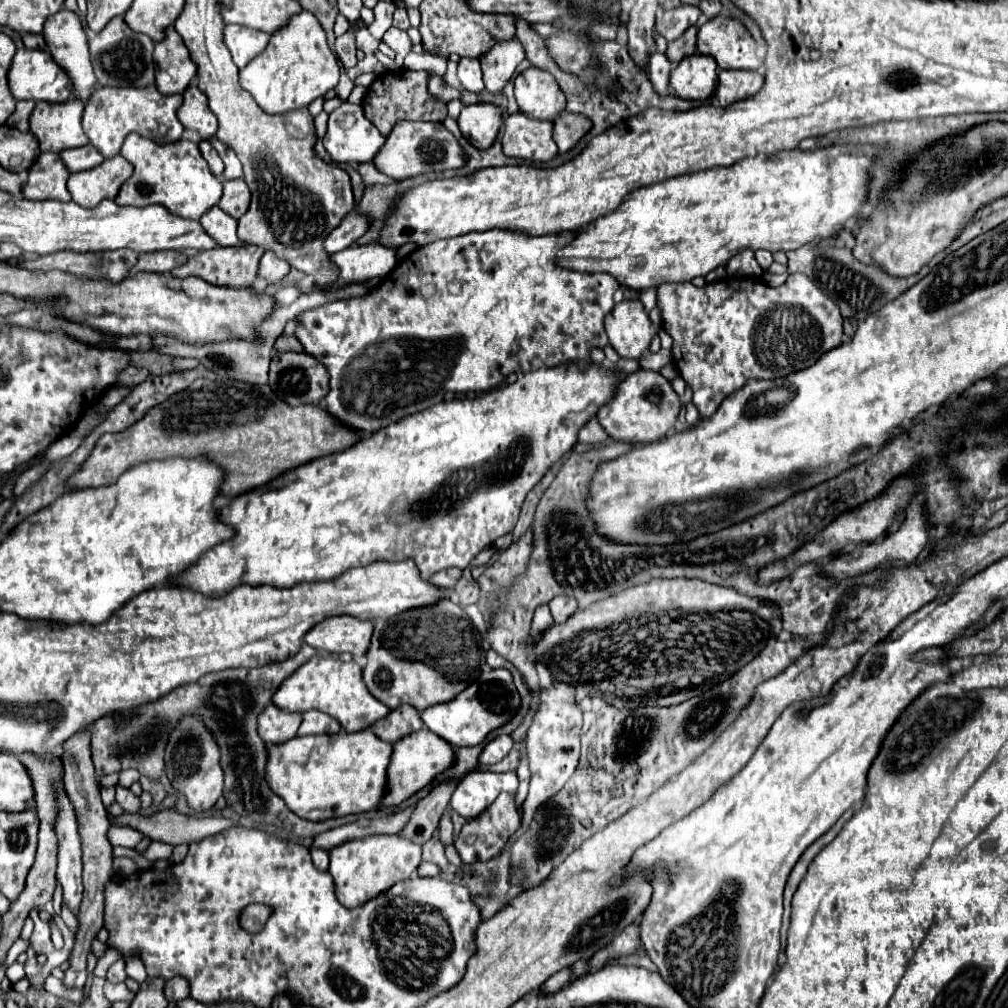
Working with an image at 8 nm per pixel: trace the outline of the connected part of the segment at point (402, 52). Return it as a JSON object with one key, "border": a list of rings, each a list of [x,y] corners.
{"border":[[[391,27],[391,29],[387,29],[383,41],[385,41],[385,43],[397,53],[397,57],[401,57],[401,59],[411,51],[411,39],[409,39],[407,31],[401,31],[401,29]]]}

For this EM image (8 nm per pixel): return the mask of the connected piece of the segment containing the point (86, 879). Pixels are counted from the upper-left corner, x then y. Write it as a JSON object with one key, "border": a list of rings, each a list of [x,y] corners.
{"border":[[[85,729],[71,737],[65,743],[65,757],[63,757],[63,769],[65,769],[65,789],[69,799],[75,805],[77,821],[79,821],[79,835],[83,843],[83,903],[79,905],[79,931],[75,933],[75,945],[69,955],[69,967],[65,971],[63,983],[67,987],[83,987],[87,979],[87,955],[91,951],[91,941],[97,937],[97,933],[103,927],[103,887],[107,879],[113,875],[113,859],[111,859],[111,843],[107,841],[107,829],[109,819],[107,811],[99,797],[99,783],[91,761],[91,747],[89,747],[89,735],[91,729]]]}

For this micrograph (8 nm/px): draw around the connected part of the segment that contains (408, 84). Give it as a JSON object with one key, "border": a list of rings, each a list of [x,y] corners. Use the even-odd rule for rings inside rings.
{"border":[[[409,69],[385,71],[375,77],[375,81],[367,87],[361,105],[365,109],[367,119],[381,131],[381,135],[387,137],[397,121],[433,121],[433,123],[445,121],[447,105],[427,91],[427,79],[429,79],[427,71]]]}

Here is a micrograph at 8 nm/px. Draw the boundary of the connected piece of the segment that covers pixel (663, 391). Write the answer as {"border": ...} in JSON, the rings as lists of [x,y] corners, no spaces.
{"border":[[[639,369],[627,375],[615,389],[615,397],[597,411],[597,421],[609,437],[625,443],[653,443],[667,435],[675,425],[681,403],[671,383],[657,371]]]}

